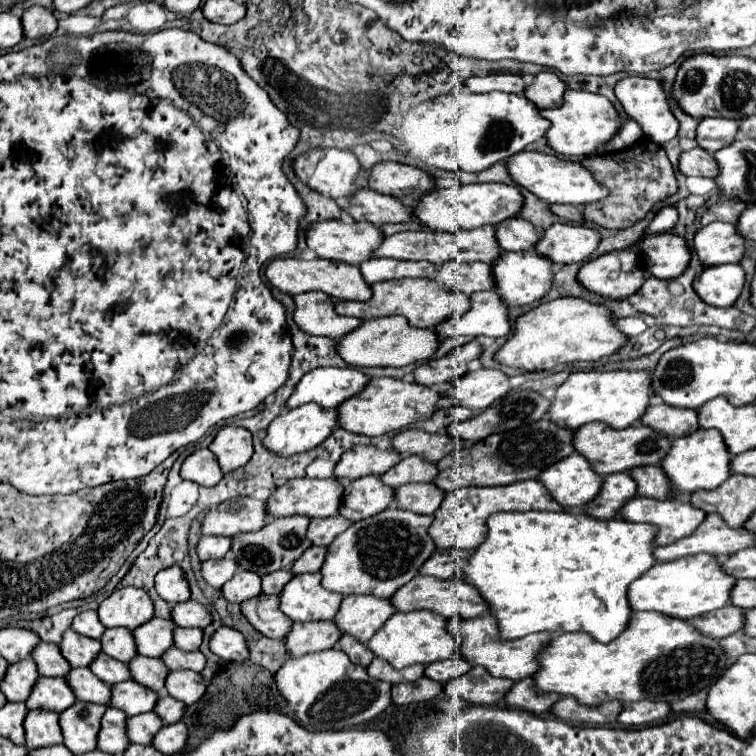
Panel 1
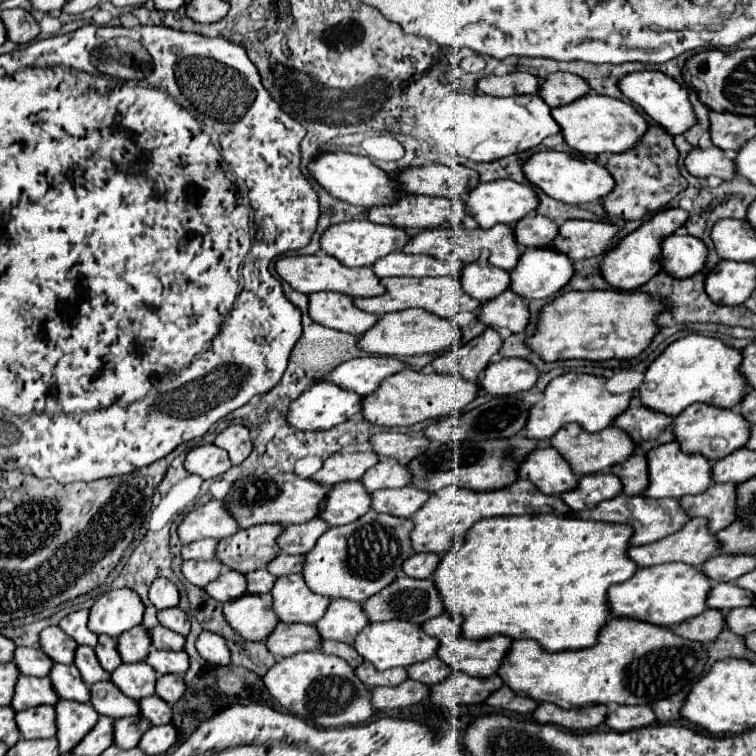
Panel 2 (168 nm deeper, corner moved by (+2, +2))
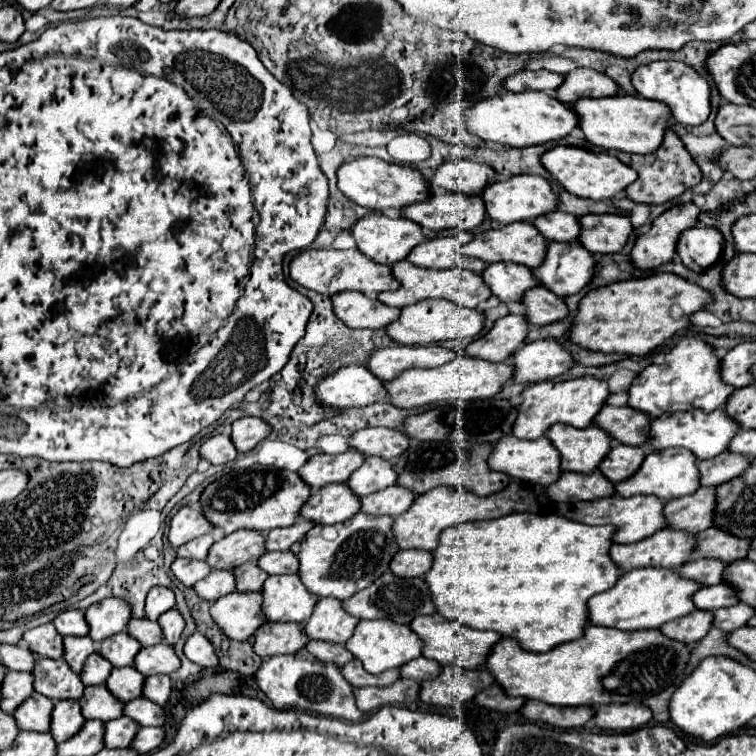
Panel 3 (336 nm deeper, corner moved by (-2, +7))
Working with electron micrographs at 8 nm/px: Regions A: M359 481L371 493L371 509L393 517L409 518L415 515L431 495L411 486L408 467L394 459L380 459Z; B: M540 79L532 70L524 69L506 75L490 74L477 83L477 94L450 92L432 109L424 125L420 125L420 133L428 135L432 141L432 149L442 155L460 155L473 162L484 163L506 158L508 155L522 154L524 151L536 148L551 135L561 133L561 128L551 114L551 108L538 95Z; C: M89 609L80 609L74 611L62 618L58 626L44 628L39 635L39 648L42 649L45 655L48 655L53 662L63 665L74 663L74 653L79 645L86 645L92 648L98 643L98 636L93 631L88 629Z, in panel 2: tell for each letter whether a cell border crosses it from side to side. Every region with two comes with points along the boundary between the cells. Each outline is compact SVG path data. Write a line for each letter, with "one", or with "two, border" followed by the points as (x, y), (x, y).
A: two, border (410, 484), (401, 487), (379, 488), (371, 494)
B: two, border (478, 93), (492, 96), (524, 93), (536, 94)
C: two, border (58, 626), (69, 636), (78, 646)

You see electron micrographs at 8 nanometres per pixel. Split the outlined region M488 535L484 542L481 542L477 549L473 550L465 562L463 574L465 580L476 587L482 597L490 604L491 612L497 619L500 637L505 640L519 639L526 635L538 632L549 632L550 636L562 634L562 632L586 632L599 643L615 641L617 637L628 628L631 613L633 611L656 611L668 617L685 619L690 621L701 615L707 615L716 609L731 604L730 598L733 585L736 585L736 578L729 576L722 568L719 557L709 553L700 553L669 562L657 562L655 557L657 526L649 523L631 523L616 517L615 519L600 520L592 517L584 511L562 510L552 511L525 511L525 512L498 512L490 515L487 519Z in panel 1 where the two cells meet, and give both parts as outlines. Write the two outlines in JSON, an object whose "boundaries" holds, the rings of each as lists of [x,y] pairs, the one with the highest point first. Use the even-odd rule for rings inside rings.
{"boundaries":[[[[562,510],[558,512],[552,511],[525,511],[525,512],[498,512],[490,515],[487,519],[488,535],[484,542],[481,542],[477,549],[473,550],[465,562],[463,574],[465,580],[476,587],[482,597],[490,604],[491,612],[497,619],[500,637],[505,640],[519,639],[526,635],[538,632],[549,632],[550,636],[562,634],[562,632],[586,632],[599,643],[609,643],[615,641],[617,637],[628,628],[631,613],[628,602],[628,587],[639,579],[643,573],[646,573],[653,565],[655,565],[656,557],[654,544],[657,535],[657,526],[649,523],[631,523],[616,517],[615,519],[600,520],[592,517],[591,514],[584,511]]],[[[700,553],[669,562],[656,562],[628,587],[628,602],[633,611],[656,611],[690,621],[731,604],[732,588],[736,581],[724,571],[719,557]]]]}

